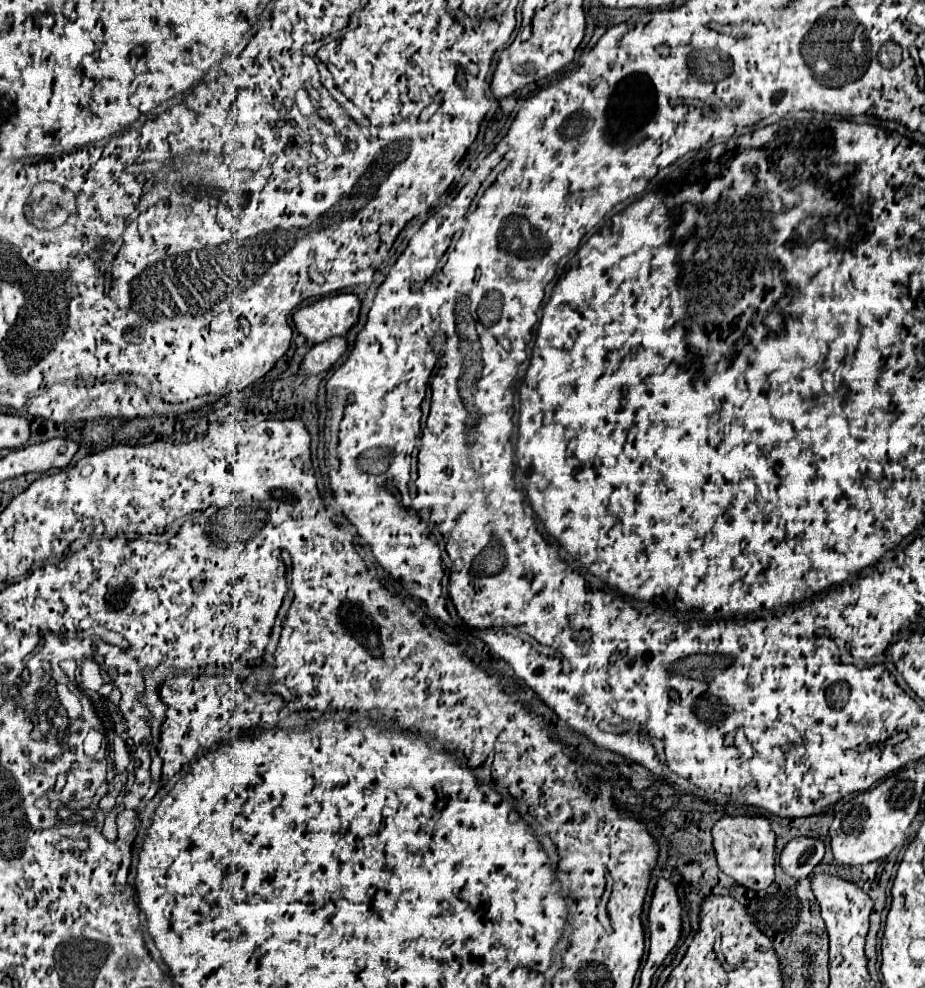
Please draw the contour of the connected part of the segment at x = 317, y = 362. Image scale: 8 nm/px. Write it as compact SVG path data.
M346 335L344 337L332 337L324 343L318 343L306 353L300 371L304 375L318 375L318 373L330 369L344 355L346 349L348 349L348 337Z

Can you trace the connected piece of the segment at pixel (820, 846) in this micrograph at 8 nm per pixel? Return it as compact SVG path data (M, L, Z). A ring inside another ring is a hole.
M794 837L780 853L782 869L792 877L808 877L824 857L824 843L814 837Z

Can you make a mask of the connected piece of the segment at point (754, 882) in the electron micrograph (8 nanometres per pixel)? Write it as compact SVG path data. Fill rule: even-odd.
M746 815L722 817L712 829L712 837L714 837L714 851L718 857L718 865L726 875L734 877L740 885L744 885L746 889L754 889L754 891L762 891L772 885L774 863L776 863L774 859L776 857L776 851L774 851L776 835L768 819L746 817Z

